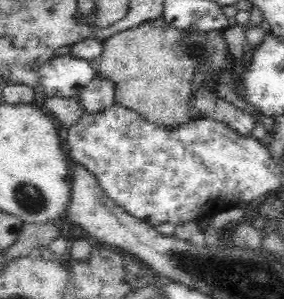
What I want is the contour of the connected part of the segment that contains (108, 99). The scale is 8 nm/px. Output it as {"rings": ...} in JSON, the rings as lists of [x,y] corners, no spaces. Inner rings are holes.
{"rings":[[[96,74],[77,98],[85,109],[85,114],[96,114],[98,111],[106,110],[106,107],[115,103],[114,82]]]}

